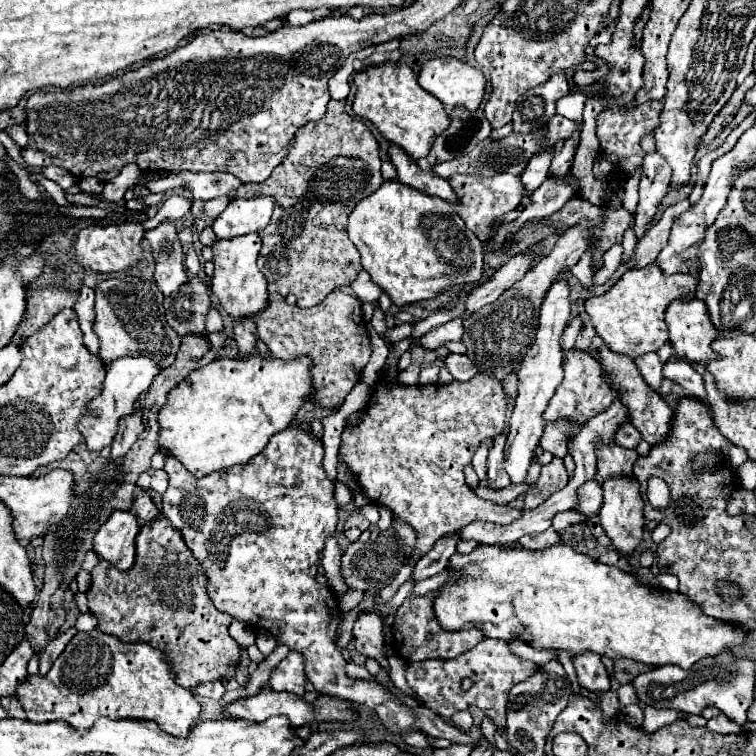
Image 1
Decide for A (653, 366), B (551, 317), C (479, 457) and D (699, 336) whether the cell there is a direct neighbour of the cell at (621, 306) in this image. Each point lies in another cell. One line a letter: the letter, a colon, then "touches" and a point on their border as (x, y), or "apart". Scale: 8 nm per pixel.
A: touches (645, 353)
B: apart
C: apart
D: touches (667, 309)

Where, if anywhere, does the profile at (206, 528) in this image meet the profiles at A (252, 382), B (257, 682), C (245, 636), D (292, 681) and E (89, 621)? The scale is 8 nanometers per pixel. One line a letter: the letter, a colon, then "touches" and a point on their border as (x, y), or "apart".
A: touches (230, 466)
B: touches (285, 646)
C: touches (245, 622)
D: touches (303, 661)
E: apart

